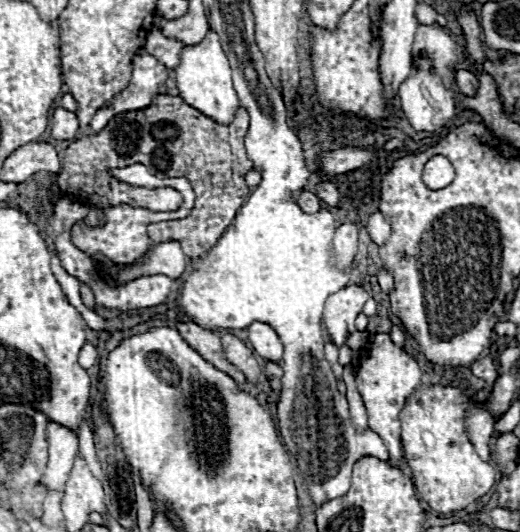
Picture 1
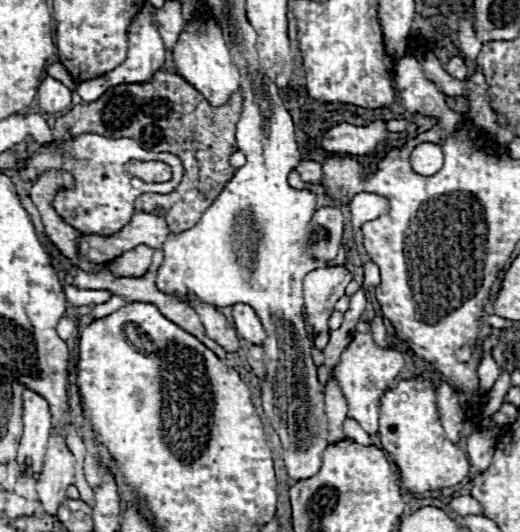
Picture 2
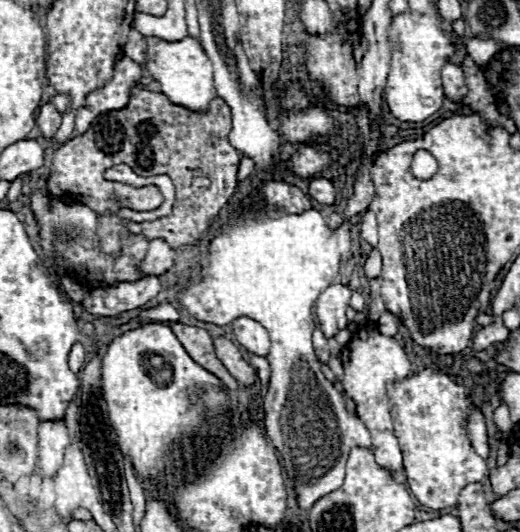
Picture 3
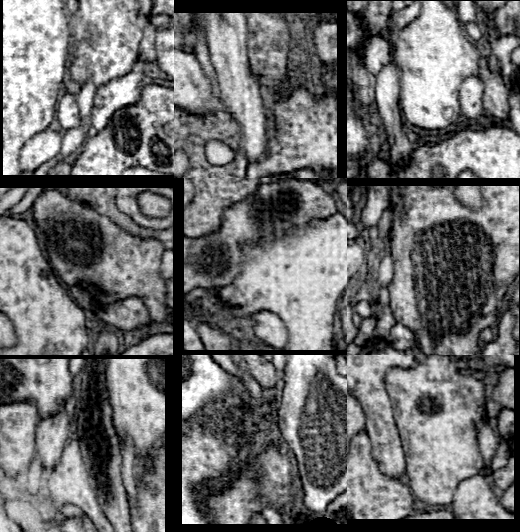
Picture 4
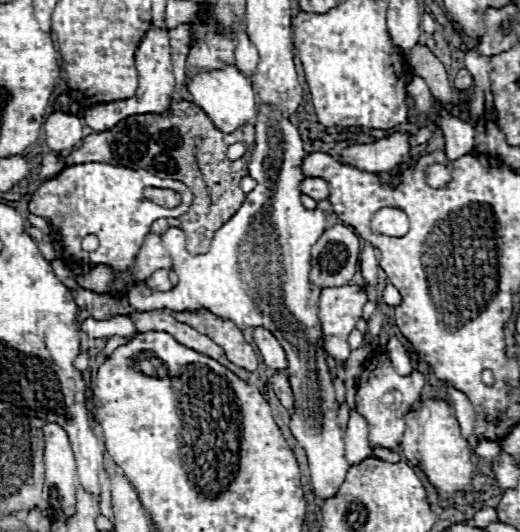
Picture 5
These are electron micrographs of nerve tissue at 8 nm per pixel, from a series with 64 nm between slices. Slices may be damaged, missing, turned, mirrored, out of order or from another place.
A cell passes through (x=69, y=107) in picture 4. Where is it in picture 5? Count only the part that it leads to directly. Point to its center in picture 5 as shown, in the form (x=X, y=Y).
(x=62, y=130)

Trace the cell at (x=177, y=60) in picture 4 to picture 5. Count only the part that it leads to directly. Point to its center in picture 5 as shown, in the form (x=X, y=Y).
(x=228, y=98)

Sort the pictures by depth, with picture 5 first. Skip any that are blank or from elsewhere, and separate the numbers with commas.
5, 2, 1, 3, 4

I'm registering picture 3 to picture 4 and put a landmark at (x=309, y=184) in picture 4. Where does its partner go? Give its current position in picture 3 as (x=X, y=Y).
(x=285, y=185)

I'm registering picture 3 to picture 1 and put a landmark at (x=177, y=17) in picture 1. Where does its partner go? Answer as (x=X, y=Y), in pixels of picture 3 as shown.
(x=159, y=16)

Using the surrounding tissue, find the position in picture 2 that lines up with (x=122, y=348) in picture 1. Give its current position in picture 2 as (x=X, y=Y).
(x=103, y=319)

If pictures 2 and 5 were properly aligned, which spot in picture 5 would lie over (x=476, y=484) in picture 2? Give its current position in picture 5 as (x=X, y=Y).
(x=502, y=496)

